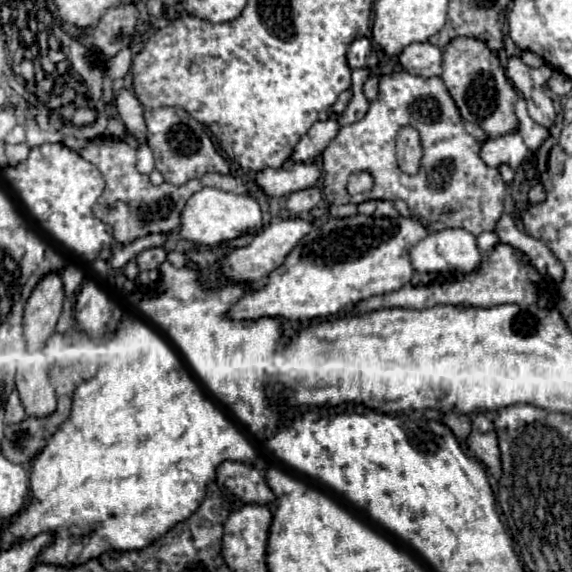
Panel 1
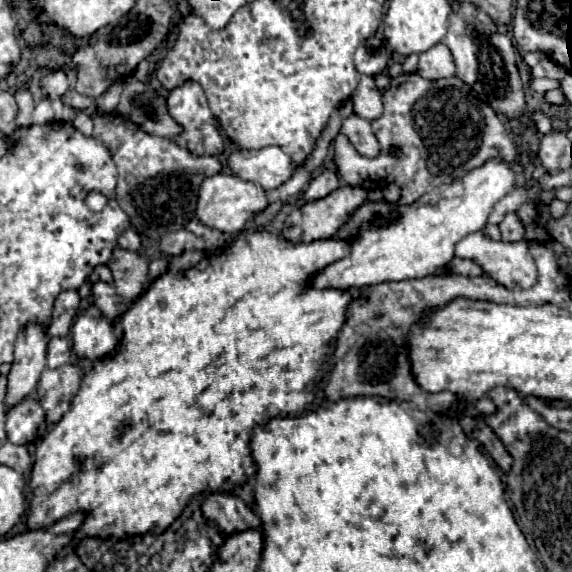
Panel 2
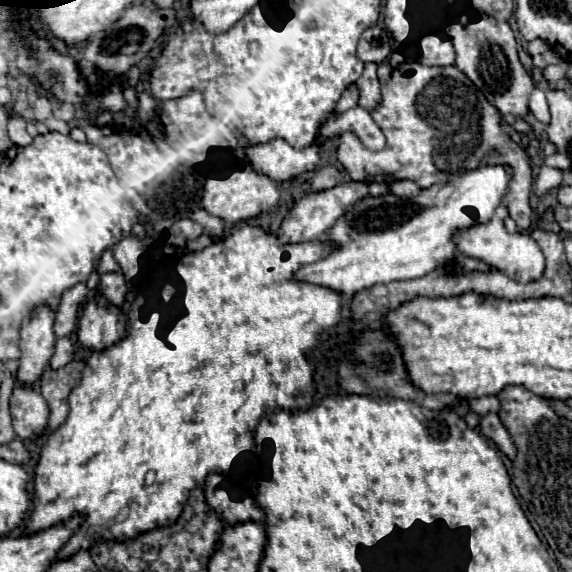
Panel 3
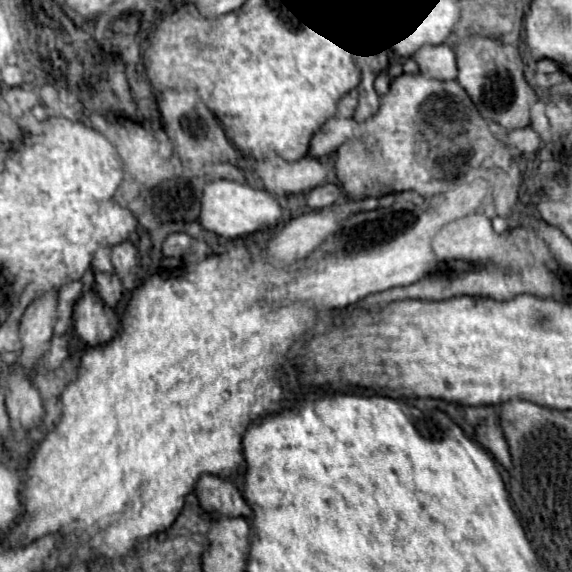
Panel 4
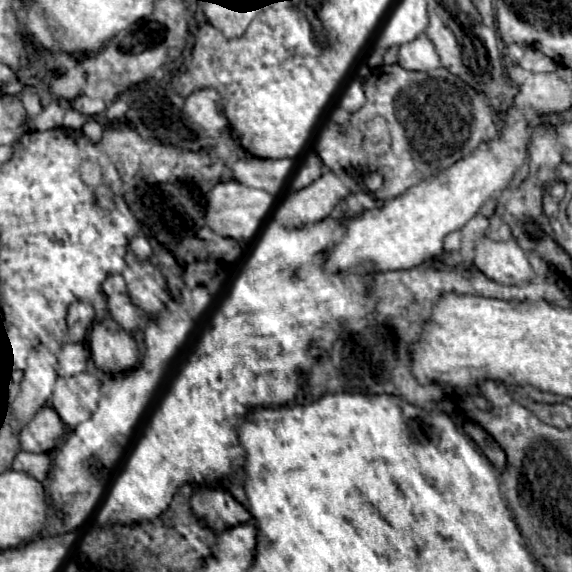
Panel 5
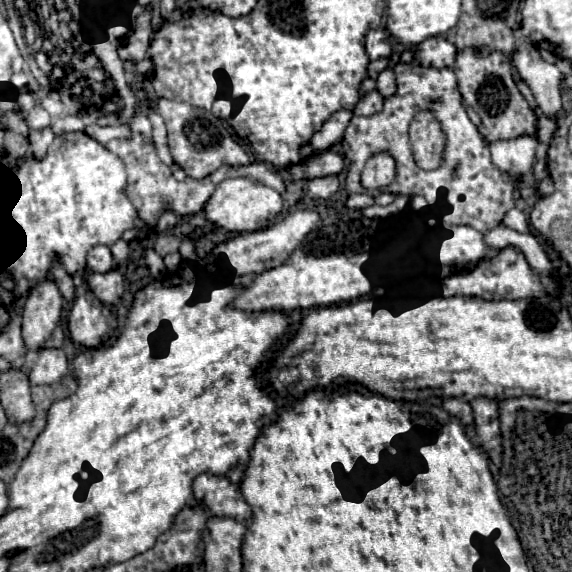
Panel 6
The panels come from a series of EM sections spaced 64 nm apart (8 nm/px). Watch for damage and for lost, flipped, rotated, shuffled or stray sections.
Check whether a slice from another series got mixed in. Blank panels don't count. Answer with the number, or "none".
none

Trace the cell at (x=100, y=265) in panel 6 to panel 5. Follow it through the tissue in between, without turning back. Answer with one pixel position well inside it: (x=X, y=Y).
(x=117, y=285)

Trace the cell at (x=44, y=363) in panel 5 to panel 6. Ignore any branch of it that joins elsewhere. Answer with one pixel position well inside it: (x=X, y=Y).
(x=44, y=307)

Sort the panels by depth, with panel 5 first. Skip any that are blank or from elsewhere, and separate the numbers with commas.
5, 2, 3, 4, 1, 6

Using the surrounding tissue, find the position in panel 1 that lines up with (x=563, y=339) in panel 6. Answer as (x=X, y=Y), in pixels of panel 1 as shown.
(x=548, y=348)

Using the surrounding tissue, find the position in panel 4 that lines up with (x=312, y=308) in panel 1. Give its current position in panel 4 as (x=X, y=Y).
(x=331, y=299)

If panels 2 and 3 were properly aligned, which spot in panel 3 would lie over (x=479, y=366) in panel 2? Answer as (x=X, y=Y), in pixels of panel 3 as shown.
(x=486, y=364)

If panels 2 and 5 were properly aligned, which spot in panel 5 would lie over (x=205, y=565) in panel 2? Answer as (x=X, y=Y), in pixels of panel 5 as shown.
(x=195, y=560)

